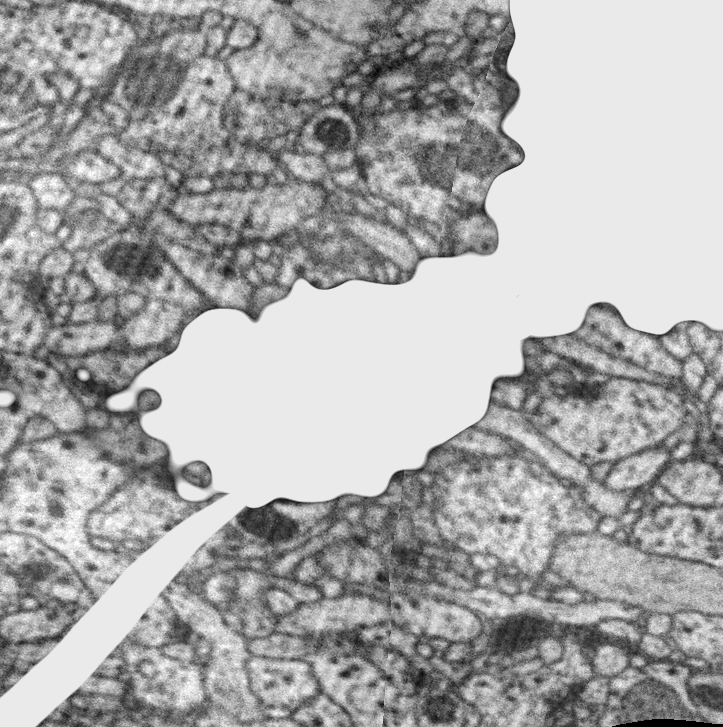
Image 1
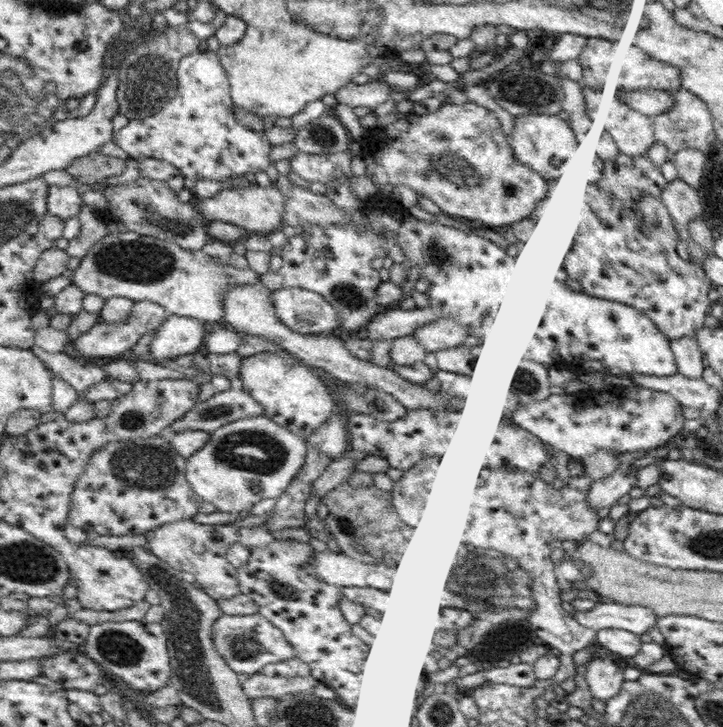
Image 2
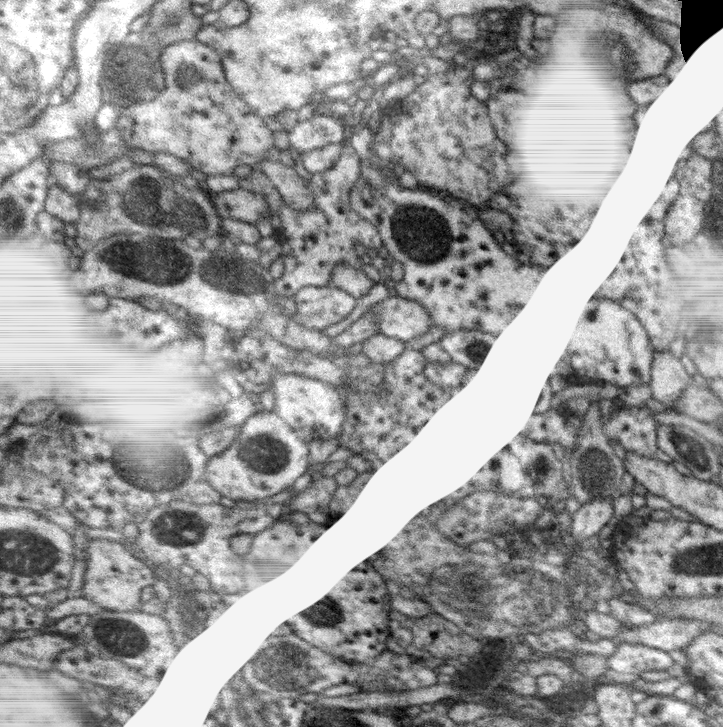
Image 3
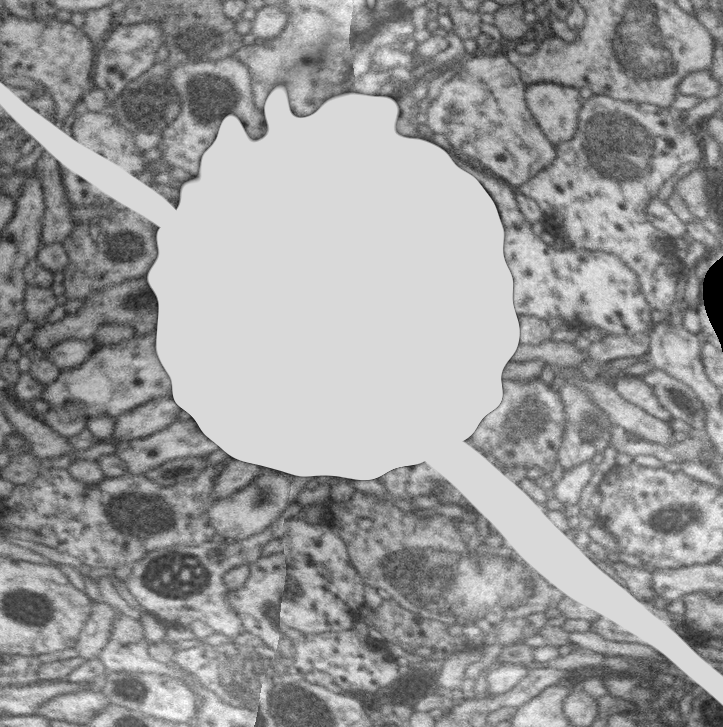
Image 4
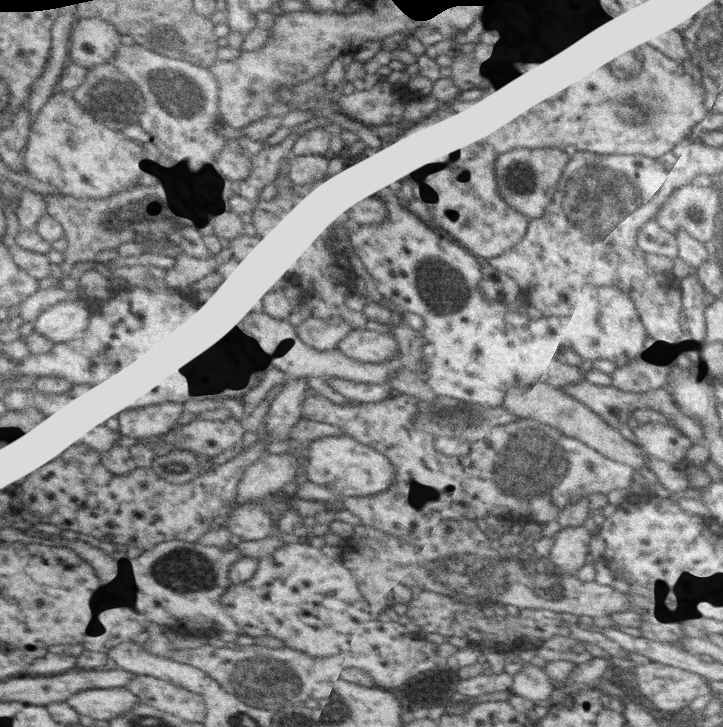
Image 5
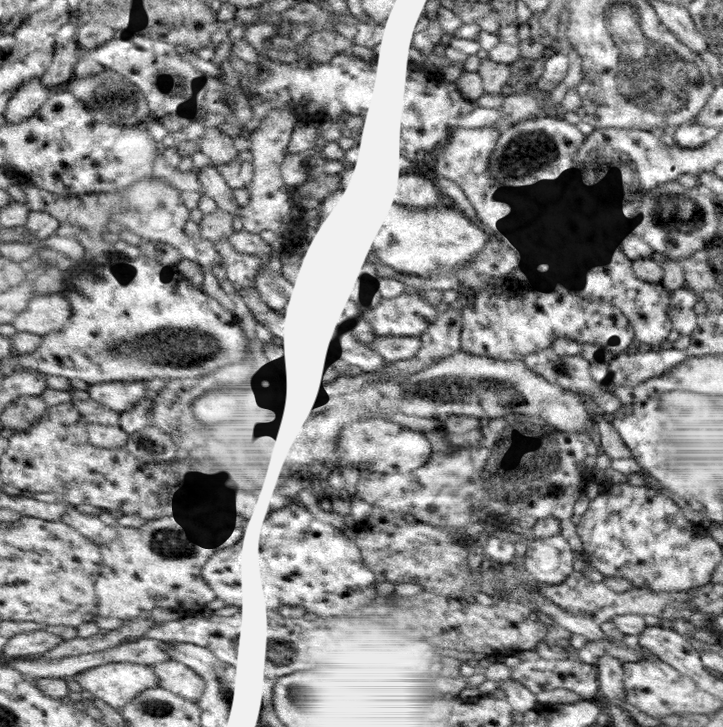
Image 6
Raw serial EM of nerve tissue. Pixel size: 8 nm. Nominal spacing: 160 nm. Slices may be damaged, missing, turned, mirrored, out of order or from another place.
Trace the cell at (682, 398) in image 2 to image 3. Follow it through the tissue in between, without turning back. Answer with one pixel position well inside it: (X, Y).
(703, 404)

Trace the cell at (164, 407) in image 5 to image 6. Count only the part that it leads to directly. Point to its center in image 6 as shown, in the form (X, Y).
(118, 396)

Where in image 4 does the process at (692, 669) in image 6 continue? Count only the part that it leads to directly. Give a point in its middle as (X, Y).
(637, 582)

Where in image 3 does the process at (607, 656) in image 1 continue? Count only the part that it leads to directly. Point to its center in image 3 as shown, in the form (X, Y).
(614, 702)

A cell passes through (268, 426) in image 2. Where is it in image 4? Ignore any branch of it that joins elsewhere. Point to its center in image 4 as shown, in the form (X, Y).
(245, 515)

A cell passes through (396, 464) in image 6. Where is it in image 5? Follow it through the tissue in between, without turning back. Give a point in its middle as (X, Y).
(350, 468)

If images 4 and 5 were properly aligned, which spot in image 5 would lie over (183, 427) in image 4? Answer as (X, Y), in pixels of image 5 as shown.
(200, 422)

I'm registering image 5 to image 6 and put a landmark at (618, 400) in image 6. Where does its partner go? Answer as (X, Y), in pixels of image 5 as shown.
(630, 405)

